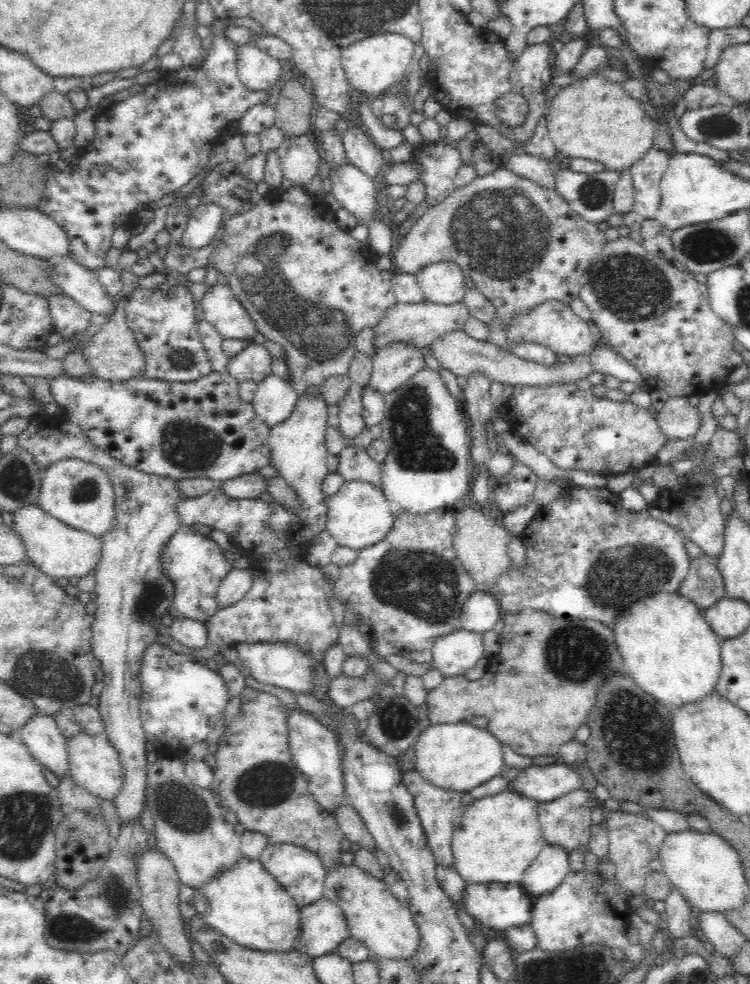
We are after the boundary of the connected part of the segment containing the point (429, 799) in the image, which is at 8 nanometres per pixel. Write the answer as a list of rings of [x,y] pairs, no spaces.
[[[412,768],[412,780],[404,780],[402,785],[408,788],[408,793],[414,796],[414,809],[420,819],[426,845],[434,857],[436,866],[447,866],[452,868],[455,865],[451,843],[453,840],[453,831],[455,822],[462,816],[465,805],[461,802],[462,793],[452,790],[442,790],[424,779],[416,769]]]

